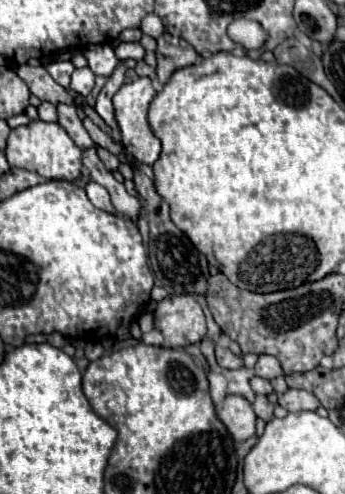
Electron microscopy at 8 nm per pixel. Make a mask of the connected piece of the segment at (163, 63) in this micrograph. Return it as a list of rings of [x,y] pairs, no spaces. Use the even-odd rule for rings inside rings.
[[[163,33],[157,39],[157,79],[159,83],[167,83],[173,71],[193,65],[197,59],[199,59],[199,53],[185,39]]]

